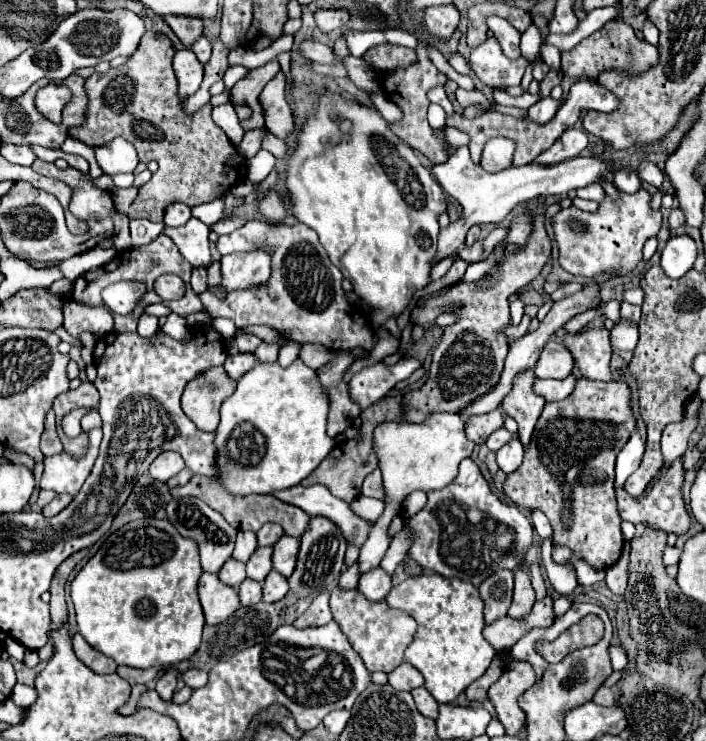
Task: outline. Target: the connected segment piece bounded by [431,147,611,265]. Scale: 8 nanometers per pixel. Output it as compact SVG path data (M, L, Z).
M459 147L451 159L443 165L433 165L433 175L439 181L439 185L445 189L445 193L449 193L451 197L455 197L461 207L463 207L463 215L459 221L451 223L449 227L439 231L439 241L437 241L437 253L431 261L431 265L453 257L465 243L465 235L469 231L471 225L481 225L481 223L499 223L501 219L507 217L507 213L523 201L531 201L537 199L539 195L561 195L561 193L569 193L571 189L579 189L585 187L589 183L593 183L597 177L603 177L603 173L611 171L611 165L599 157L575 157L575 159L567 159L561 161L557 165L523 165L523 167L511 167L511 169L503 169L499 173L487 173L481 165L475 165L469 157L469 149L467 147Z

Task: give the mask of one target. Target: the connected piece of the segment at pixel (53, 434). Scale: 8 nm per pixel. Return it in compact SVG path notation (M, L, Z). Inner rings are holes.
M49 409L47 417L45 417L45 431L41 437L41 453L43 455L55 455L61 451L63 451L63 445L57 437L57 431L55 431L55 413L53 413L53 409Z

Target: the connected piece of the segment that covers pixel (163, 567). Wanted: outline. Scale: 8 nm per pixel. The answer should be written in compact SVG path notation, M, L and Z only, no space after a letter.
M149 517L131 521L105 539L101 549L85 563L71 583L77 631L89 645L111 657L117 665L147 669L153 665L173 665L185 661L199 649L205 625L203 609L197 597L199 575L201 565L195 541L181 537L167 519Z

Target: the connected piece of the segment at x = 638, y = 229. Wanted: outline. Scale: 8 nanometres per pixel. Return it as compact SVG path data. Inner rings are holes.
M639 189L635 195L621 193L617 199L605 195L605 199L601 201L595 213L585 213L577 207L561 209L553 217L553 229L555 229L555 239L559 245L559 265L567 273L593 277L613 267L619 271L619 275L627 275L643 259L645 241L659 233L661 211L651 209L651 195L645 189ZM571 219L579 219L581 223L585 223L587 229L579 233L573 231L569 227Z

